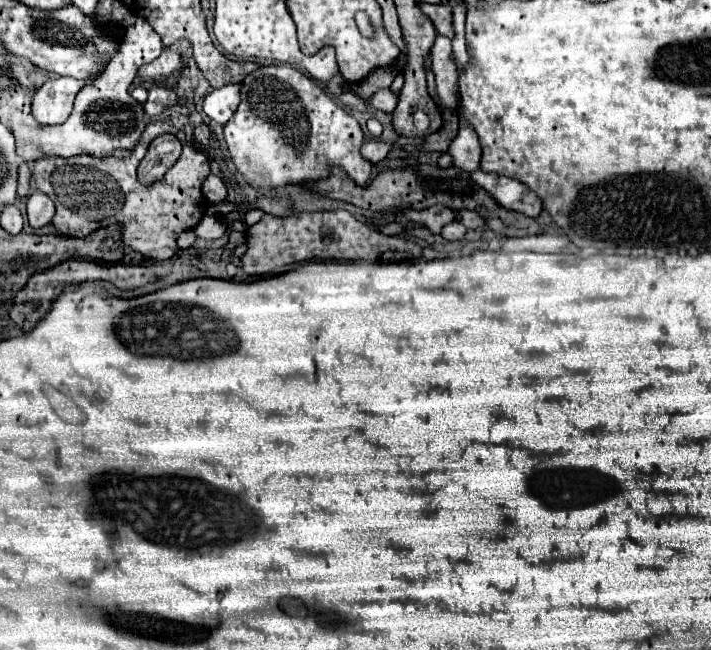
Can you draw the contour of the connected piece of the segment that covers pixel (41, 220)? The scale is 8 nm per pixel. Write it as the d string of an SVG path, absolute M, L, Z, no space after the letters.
M35 191L33 195L29 195L27 219L33 229L39 229L39 227L51 223L53 213L55 213L55 205L53 205L53 201L49 201L49 197L45 197L41 191Z

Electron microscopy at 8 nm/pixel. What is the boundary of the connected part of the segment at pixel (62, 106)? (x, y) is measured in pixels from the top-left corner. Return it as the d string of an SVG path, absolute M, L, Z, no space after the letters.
M57 77L57 79L49 79L33 97L33 117L41 123L41 125L57 125L57 123L63 123L71 109L73 109L73 99L75 95L81 91L83 85L87 85L91 79L87 81L81 81L81 79L69 79L69 77Z

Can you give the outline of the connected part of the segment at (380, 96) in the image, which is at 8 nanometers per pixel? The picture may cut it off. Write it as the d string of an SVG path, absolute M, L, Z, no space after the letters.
M381 89L371 97L371 101L367 105L371 109L381 109L385 113L393 113L395 107L397 107L397 99L399 99L399 95L393 93L391 89Z

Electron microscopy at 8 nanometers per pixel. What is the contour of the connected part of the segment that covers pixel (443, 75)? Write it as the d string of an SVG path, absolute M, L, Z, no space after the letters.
M437 35L433 53L433 73L437 83L437 93L443 107L457 107L459 105L459 75L453 63L451 41L443 35Z

